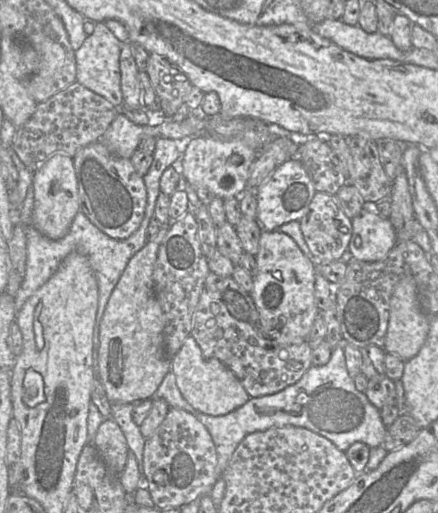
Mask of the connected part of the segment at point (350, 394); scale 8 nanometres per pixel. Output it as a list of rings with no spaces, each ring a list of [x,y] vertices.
[[[343,345],[332,349],[327,364],[312,365],[296,383],[274,394],[250,397],[245,404],[222,416],[207,415],[193,408],[182,396],[176,377],[171,371],[164,377],[153,398],[163,399],[170,409],[188,412],[206,427],[216,448],[219,477],[222,477],[234,451],[248,434],[269,428],[304,428],[327,438],[343,452],[353,443],[363,442],[370,448],[366,472],[375,470],[388,454],[381,447],[386,427],[380,409],[375,407],[363,392],[356,389],[346,367]]]

